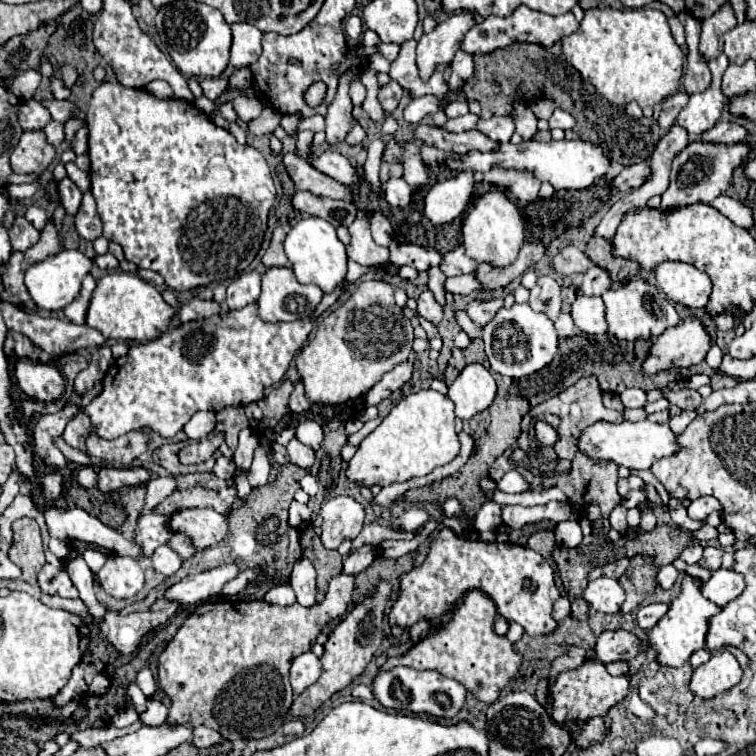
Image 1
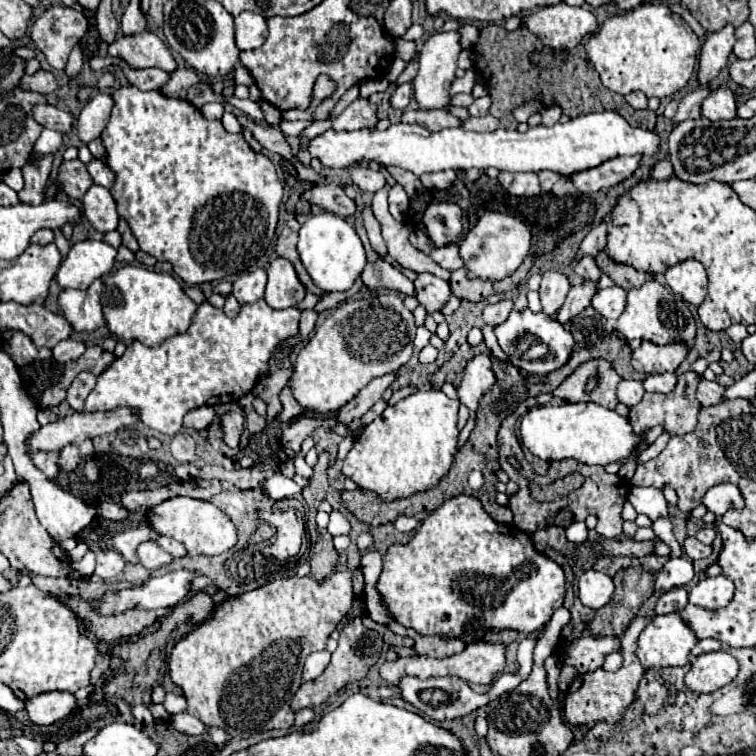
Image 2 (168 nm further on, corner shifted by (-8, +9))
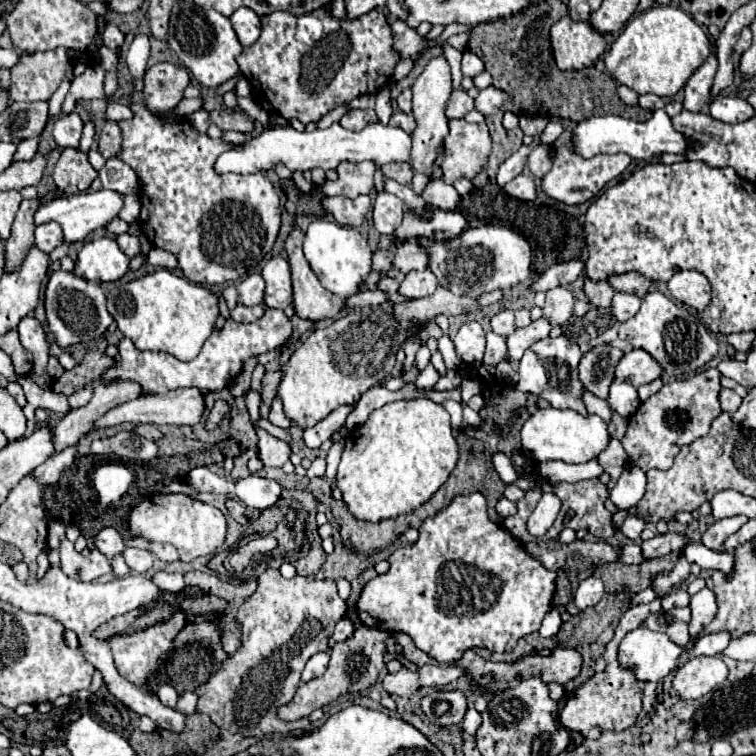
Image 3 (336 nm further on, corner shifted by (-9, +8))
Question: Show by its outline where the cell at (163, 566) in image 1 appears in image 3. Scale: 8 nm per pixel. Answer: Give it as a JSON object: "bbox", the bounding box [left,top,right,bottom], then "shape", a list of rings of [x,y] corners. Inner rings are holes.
{"bbox":[123,548,153,574],"shape":[[[125,548],[123,552],[125,562],[131,570],[143,574],[149,572],[153,568],[153,554],[149,550],[141,550],[141,548]]]}

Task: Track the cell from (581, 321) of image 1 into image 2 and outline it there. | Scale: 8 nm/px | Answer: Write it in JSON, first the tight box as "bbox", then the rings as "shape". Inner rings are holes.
{"bbox":[592,287,626,321],"shape":[[[622,287],[602,289],[592,299],[592,307],[610,321],[616,321],[620,313],[624,313],[624,305],[626,305],[626,291]]]}

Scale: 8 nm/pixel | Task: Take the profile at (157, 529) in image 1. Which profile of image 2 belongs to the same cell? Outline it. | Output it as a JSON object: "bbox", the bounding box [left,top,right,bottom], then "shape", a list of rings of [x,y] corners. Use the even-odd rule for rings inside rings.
{"bbox":[112,523,158,565],"shape":[[[148,523],[136,527],[136,529],[130,529],[130,531],[122,531],[122,533],[116,533],[112,537],[112,545],[114,549],[126,559],[126,563],[130,565],[136,565],[138,563],[138,557],[136,557],[136,547],[144,541],[152,541],[156,539],[158,533],[152,531],[152,527]]]}

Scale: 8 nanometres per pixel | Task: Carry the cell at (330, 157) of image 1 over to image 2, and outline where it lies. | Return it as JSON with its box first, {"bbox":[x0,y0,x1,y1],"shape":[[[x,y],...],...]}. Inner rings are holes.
{"bbox":[352,165,386,193],"shape":[[[356,165],[352,169],[352,181],[362,191],[370,191],[370,193],[376,193],[386,185],[386,177],[380,171],[372,171],[368,165]]]}

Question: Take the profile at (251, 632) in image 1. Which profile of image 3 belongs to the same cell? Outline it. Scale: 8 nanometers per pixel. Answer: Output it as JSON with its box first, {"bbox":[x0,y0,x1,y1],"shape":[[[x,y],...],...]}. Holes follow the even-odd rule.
{"bbox":[195,568,347,738],"shape":[[[265,568],[265,570],[261,572],[259,580],[257,580],[257,590],[239,606],[237,616],[235,616],[237,626],[239,626],[239,630],[241,630],[241,638],[239,638],[239,640],[241,640],[241,646],[239,646],[239,650],[237,650],[235,654],[229,654],[229,656],[217,666],[217,670],[207,678],[207,682],[203,682],[203,684],[199,684],[199,686],[195,688],[195,694],[199,696],[199,700],[197,700],[197,712],[207,714],[207,716],[211,718],[211,722],[213,722],[217,728],[221,728],[223,732],[241,734],[241,736],[245,736],[245,738],[263,738],[265,734],[287,734],[287,732],[293,732],[293,730],[297,730],[297,728],[307,728],[307,726],[309,726],[309,720],[285,722],[285,720],[281,720],[281,718],[277,716],[277,712],[279,712],[281,706],[285,706],[285,704],[289,704],[289,702],[293,700],[295,690],[297,690],[297,686],[299,686],[301,672],[303,672],[303,668],[305,668],[305,662],[307,662],[313,654],[327,650],[327,640],[329,640],[329,636],[333,634],[335,624],[345,616],[345,612],[347,612],[347,602],[337,594],[337,584],[335,584],[333,580],[315,580],[315,578],[305,578],[305,576],[295,576],[295,578],[287,580],[287,578],[281,576],[281,572],[279,572],[277,568]]]}

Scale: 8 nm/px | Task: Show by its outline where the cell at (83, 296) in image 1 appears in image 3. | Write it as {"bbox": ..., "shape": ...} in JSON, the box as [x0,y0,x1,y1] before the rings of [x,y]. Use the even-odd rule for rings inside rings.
{"bbox":[45,272,111,348],"shape":[[[53,272],[45,290],[45,310],[49,330],[55,334],[55,340],[61,348],[69,348],[77,342],[89,342],[99,338],[109,328],[111,314],[105,308],[105,294],[99,284],[85,282],[73,272]]]}

